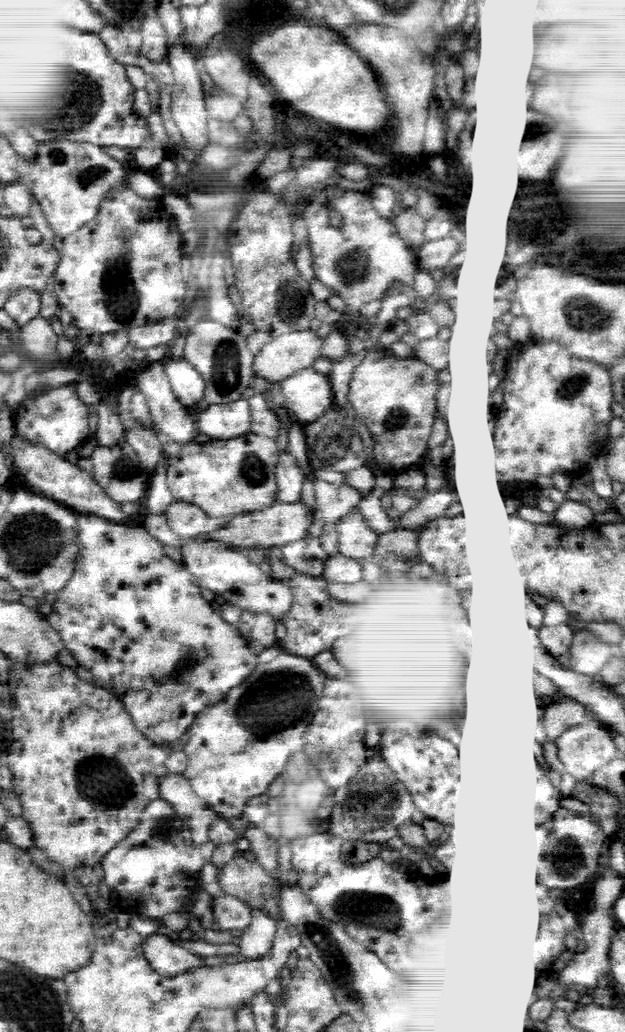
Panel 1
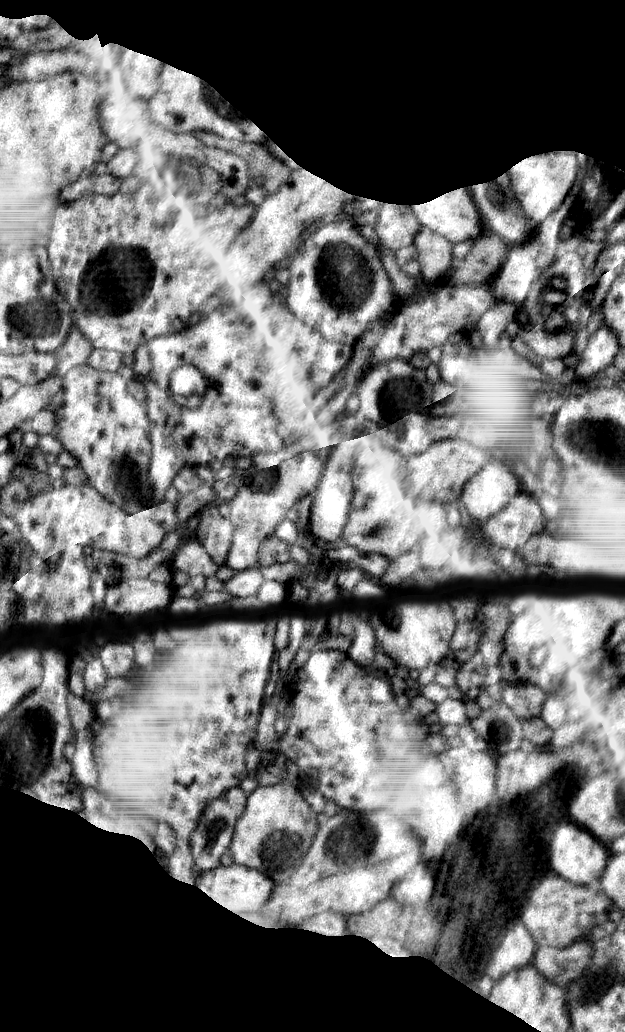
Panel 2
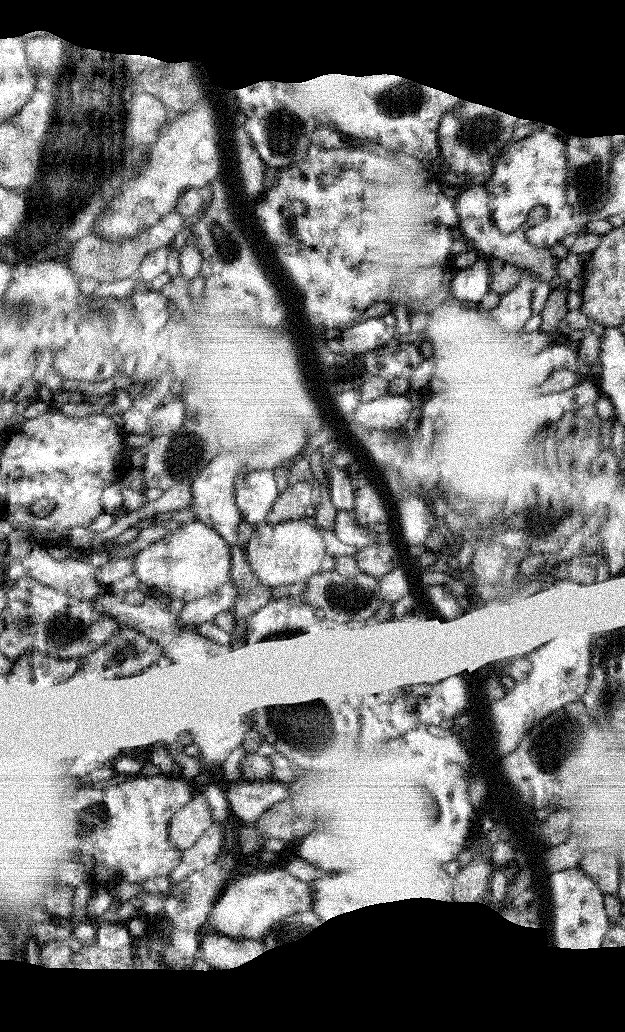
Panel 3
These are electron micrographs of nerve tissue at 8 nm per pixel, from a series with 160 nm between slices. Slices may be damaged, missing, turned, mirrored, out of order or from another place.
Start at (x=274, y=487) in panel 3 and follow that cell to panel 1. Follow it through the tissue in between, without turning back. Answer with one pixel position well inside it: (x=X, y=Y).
(x=231, y=421)

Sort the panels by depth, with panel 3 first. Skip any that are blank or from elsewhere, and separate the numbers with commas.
3, 2, 1

